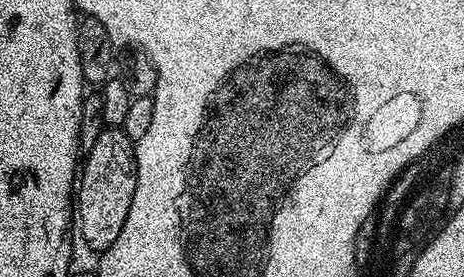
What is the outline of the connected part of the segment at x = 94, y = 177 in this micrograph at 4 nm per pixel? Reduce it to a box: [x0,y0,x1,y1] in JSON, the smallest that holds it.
[75,128,136,253]

